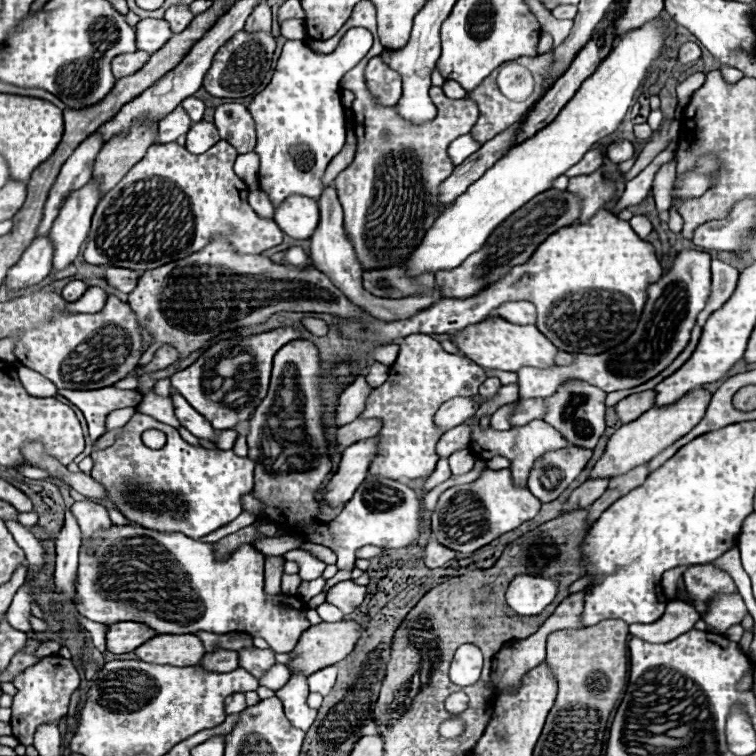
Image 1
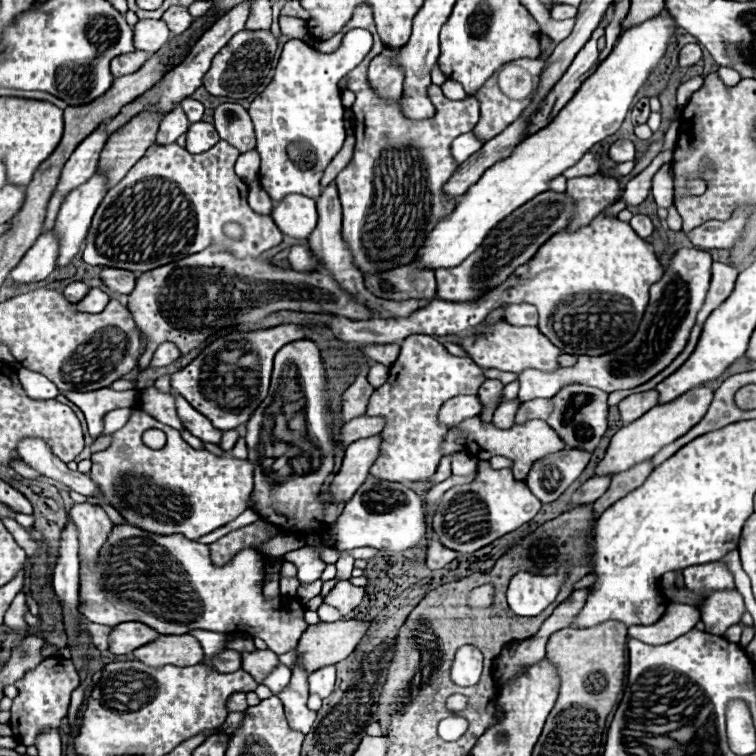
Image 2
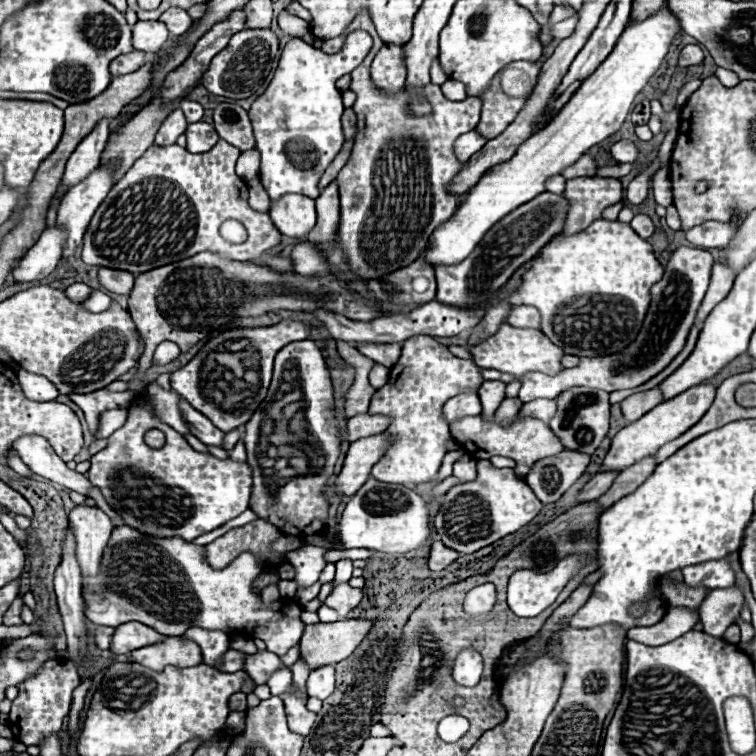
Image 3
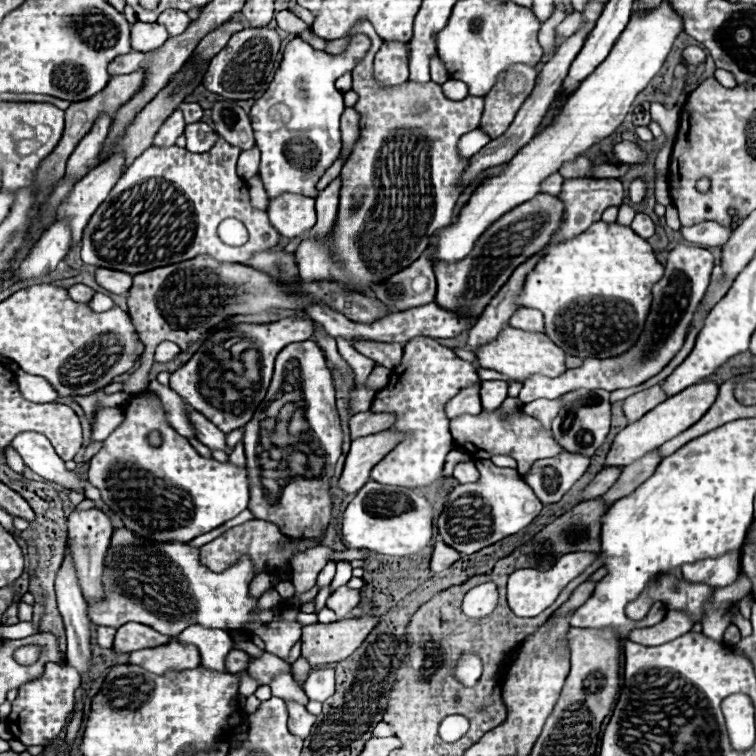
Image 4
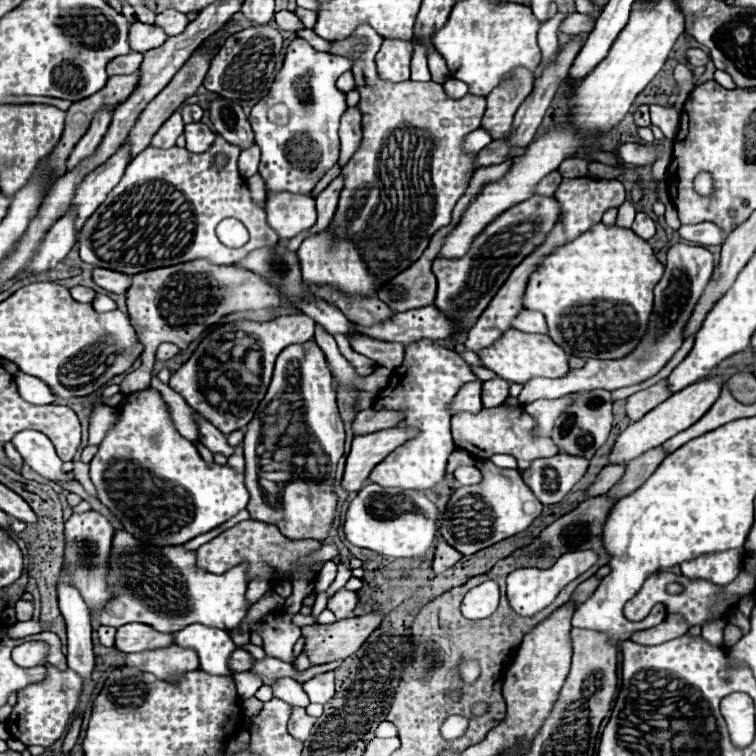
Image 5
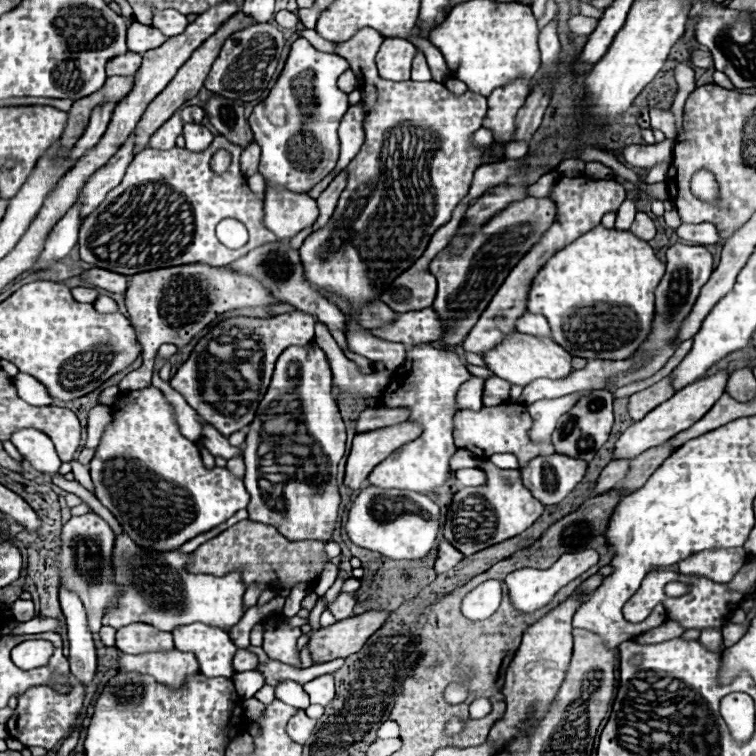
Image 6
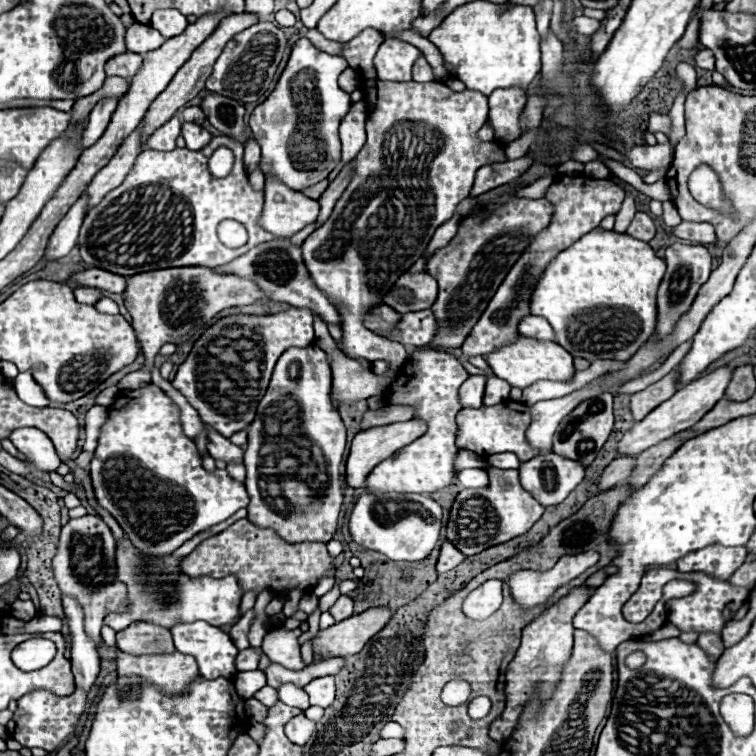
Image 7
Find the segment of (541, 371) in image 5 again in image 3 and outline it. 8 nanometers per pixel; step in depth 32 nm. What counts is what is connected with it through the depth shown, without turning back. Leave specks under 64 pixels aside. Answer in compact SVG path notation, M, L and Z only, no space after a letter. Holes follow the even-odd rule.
M506 324L498 328L498 334L494 334L494 338L486 338L486 342L478 342L478 346L466 346L480 368L494 368L514 374L516 378L530 370L538 370L544 374L556 374L562 370L560 358L564 356L564 352L558 350L558 346L554 346L540 330L518 330L516 326Z

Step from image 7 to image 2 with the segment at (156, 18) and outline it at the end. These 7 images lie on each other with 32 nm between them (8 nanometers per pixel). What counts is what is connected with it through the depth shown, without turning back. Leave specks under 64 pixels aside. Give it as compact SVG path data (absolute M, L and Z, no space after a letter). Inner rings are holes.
M170 6L170 10L164 12L162 20L168 24L170 32L176 36L176 34L182 34L186 28L190 28L194 18L188 14L188 8L184 8L184 6Z

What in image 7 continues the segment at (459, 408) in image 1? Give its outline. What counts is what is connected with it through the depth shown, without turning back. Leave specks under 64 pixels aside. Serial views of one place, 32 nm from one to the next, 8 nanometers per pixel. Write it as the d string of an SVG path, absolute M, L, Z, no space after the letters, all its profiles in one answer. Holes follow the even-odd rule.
M470 376L462 386L460 386L460 404L462 408L478 408L482 406L482 392L484 392L486 378L484 376Z

